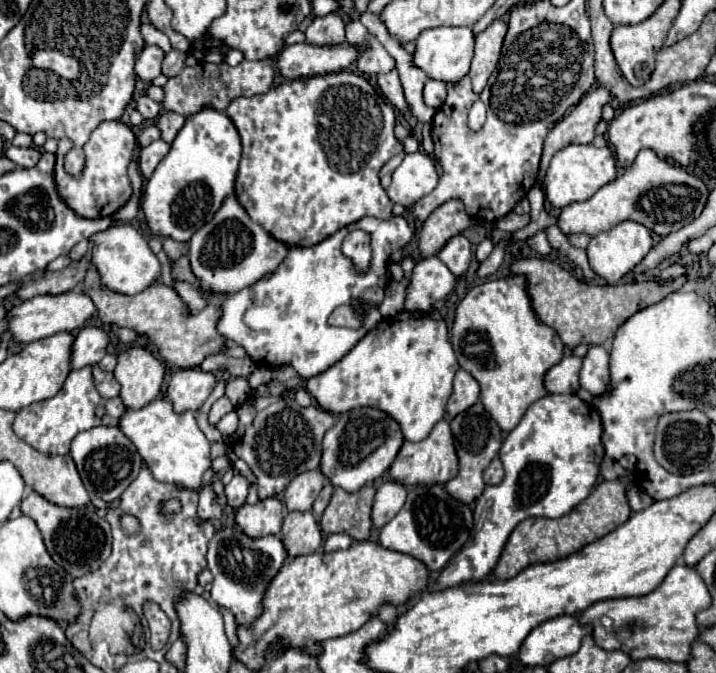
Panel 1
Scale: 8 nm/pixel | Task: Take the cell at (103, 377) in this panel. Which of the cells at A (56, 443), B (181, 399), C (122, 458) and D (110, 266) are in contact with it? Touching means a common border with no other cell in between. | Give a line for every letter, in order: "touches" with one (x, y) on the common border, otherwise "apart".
A: touches (97, 390)
B: apart
C: apart
D: apart

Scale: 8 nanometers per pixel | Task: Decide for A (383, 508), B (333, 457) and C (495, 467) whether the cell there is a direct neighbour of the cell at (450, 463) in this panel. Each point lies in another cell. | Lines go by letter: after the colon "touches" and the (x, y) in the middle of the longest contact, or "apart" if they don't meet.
A: touches (398, 482)
B: touches (395, 456)
C: apart

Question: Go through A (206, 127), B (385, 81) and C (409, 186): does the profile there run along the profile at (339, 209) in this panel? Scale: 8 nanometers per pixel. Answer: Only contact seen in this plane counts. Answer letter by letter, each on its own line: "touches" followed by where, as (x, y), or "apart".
A: touches (241, 147)
B: touches (385, 97)
C: touches (389, 198)

